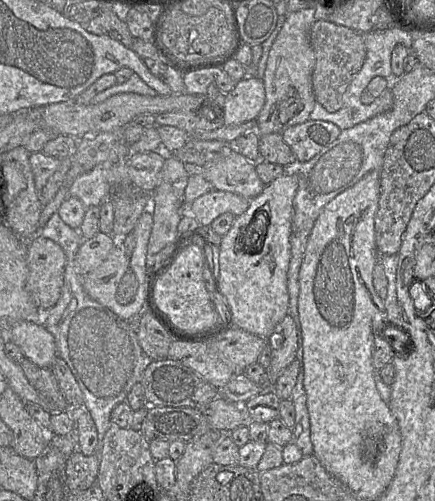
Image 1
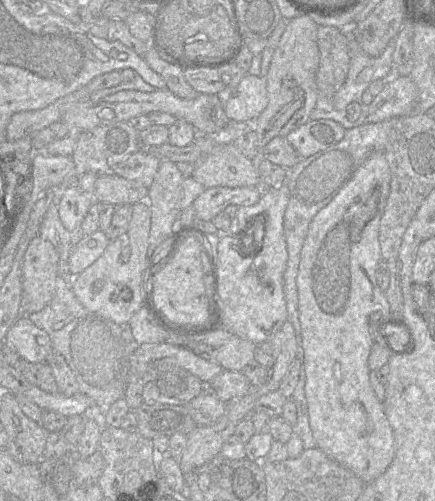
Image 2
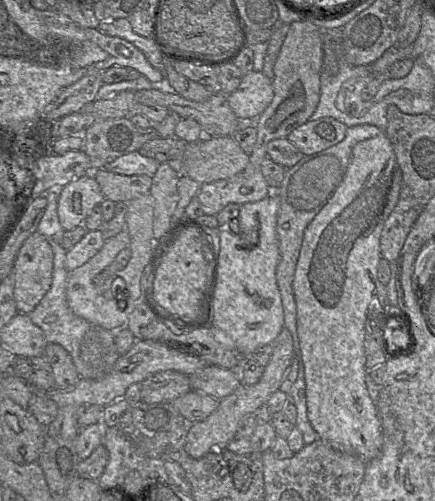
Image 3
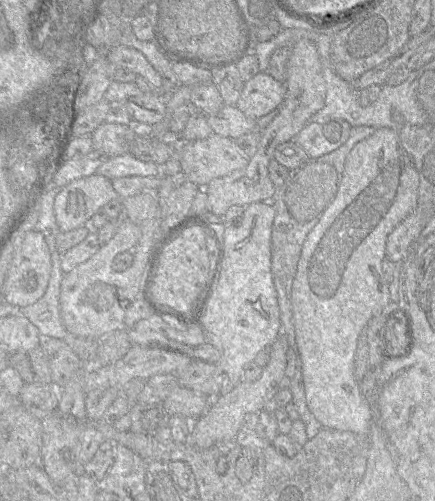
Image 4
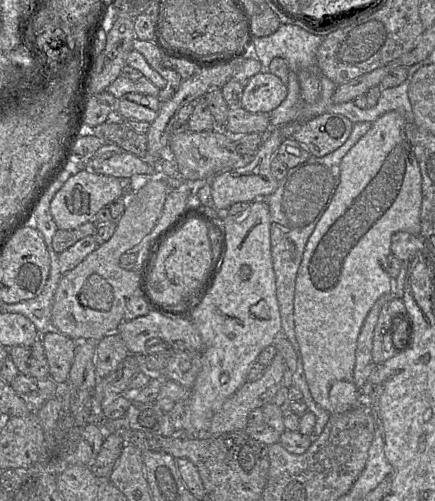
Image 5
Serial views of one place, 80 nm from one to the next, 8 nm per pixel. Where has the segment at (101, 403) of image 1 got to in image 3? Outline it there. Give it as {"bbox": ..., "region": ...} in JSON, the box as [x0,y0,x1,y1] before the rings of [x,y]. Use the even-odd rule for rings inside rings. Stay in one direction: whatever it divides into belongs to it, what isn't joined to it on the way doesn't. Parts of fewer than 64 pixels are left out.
{"bbox":[27,191,120,379],"region":[[[47,191],[46,194],[42,195],[46,195],[47,206],[39,222],[37,232],[47,239],[53,250],[52,283],[41,301],[27,315],[35,325],[42,329],[47,343],[59,344],[67,350],[80,378],[99,379],[110,372],[120,356],[114,344],[114,333],[117,329],[107,330],[95,326],[77,316],[68,305],[66,296],[68,271],[65,267],[67,251],[62,246],[65,230],[62,228],[58,217],[58,191]]]}

